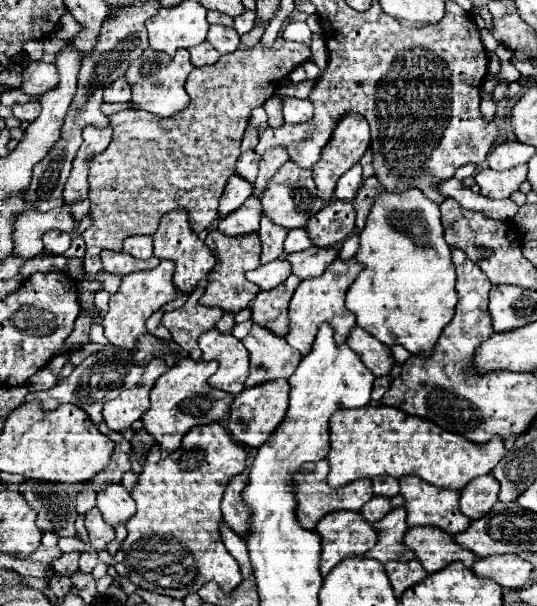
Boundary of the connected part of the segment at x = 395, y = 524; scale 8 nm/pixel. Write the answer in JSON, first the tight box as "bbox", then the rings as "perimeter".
{"bbox":[365,507,415,563],"perimeter":[[[397,507],[391,513],[387,513],[381,521],[375,523],[379,541],[371,551],[365,553],[365,557],[377,559],[381,563],[387,563],[391,559],[405,561],[405,559],[415,557],[411,551],[407,551],[407,547],[403,543],[403,537],[405,537],[405,533],[409,529],[405,515],[407,515],[405,507]]]}

